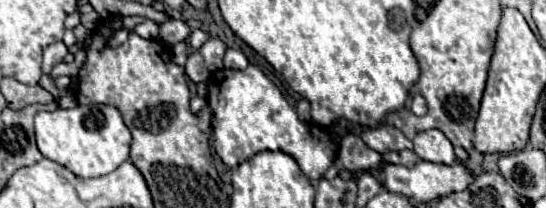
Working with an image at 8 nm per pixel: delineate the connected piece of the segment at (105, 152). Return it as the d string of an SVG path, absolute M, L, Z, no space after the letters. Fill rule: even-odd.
M92 104L76 106L72 110L54 110L36 114L36 142L38 150L80 178L94 178L116 170L128 160L130 152L130 130L122 122L122 116L112 106ZM92 114L92 126L90 126Z

